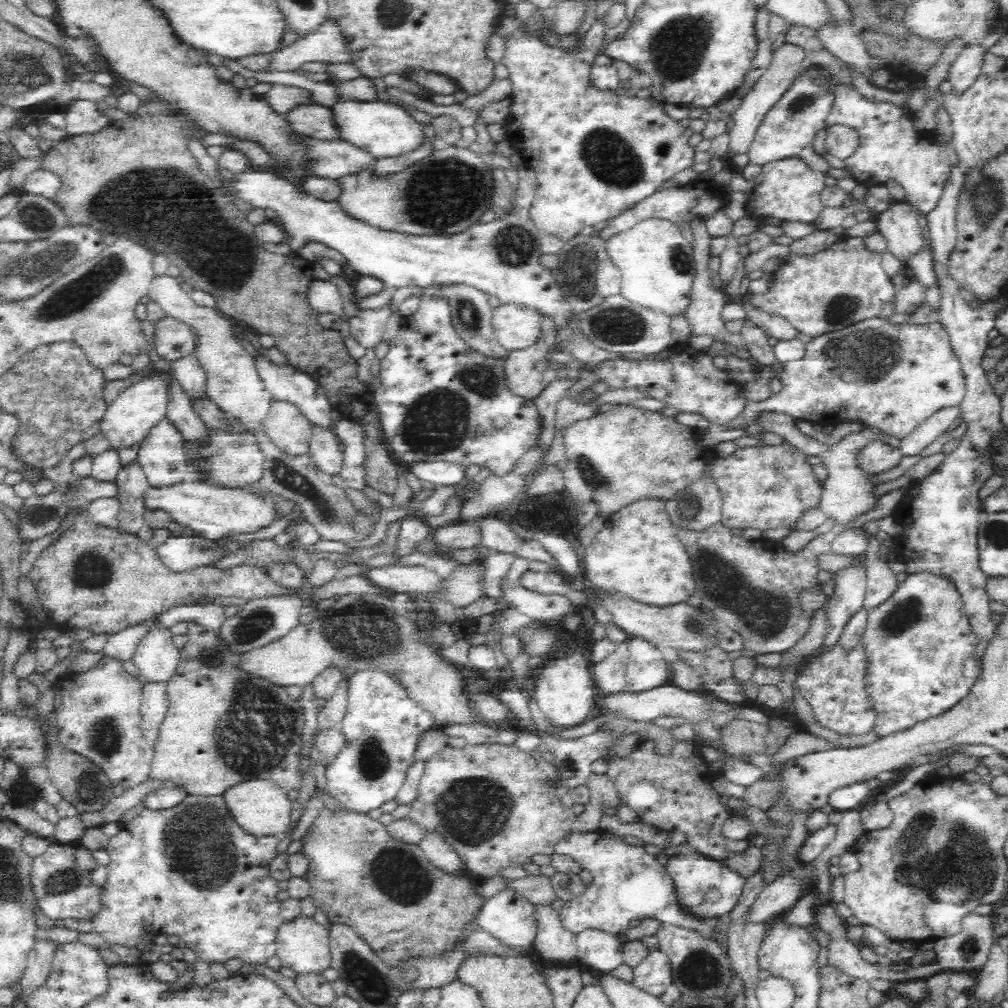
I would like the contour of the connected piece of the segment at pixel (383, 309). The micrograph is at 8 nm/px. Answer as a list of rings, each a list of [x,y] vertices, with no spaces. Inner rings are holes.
[[[383,304],[376,310],[361,310],[350,318],[351,336],[365,349],[373,348],[382,340],[388,318],[392,316],[392,304]]]

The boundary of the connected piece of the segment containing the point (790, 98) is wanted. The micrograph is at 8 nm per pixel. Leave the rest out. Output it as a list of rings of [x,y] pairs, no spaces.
[[[810,66],[807,72],[798,80],[794,80],[791,88],[782,95],[777,104],[766,114],[764,121],[756,131],[754,140],[747,152],[752,164],[768,164],[776,160],[798,158],[811,169],[827,173],[829,164],[813,149],[813,140],[818,131],[827,127],[826,120],[832,108],[834,95],[826,91],[818,80],[828,72]]]

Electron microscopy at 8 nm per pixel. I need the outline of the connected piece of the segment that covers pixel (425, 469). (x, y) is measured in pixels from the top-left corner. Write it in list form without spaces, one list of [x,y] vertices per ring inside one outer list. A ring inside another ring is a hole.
[[[448,460],[418,461],[410,463],[410,471],[422,482],[441,486],[458,484],[466,478],[466,465]]]

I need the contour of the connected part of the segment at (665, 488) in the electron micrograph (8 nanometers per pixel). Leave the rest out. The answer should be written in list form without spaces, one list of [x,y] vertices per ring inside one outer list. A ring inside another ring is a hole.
[[[616,405],[610,411],[575,420],[557,429],[557,432],[563,444],[563,460],[566,460],[566,468],[562,470],[564,489],[572,494],[580,506],[595,502],[599,515],[604,519],[640,497],[662,497],[668,500],[697,479],[706,465],[710,466],[700,457],[704,453],[704,447],[700,451],[694,447],[694,434],[690,427],[679,423],[676,417],[664,416],[660,411]]]

